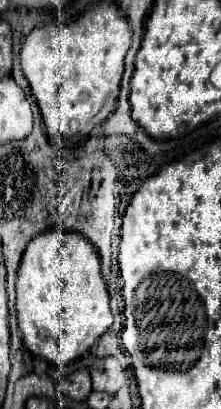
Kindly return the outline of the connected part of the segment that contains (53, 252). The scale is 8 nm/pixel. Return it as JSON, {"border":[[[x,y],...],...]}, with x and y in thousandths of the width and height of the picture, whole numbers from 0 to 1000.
{"border":[[[217,562],[145,582],[90,636],[72,685],[72,758],[109,846],[145,866],[163,866],[163,873],[253,897],[285,897],[317,880],[380,870],[443,836],[443,826],[507,797],[498,724],[452,665],[452,631],[434,621],[434,606],[398,592],[398,582],[344,567],[271,562]]]}

